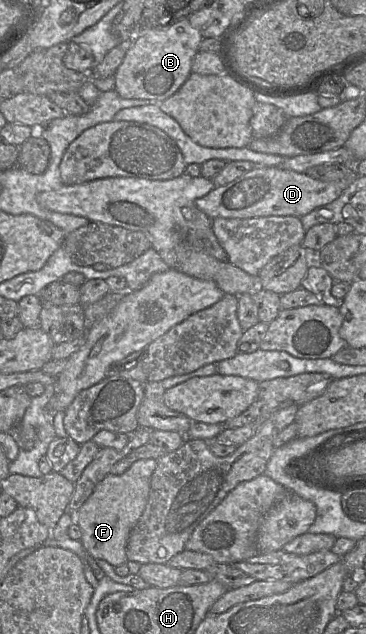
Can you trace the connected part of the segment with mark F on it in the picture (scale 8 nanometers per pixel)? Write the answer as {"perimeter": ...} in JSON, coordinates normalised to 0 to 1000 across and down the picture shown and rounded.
{"perimeter":[[[423,724],[377,726],[331,749],[295,748],[213,804],[208,826],[224,839],[219,853],[260,883],[287,883],[311,894],[350,886],[352,844],[402,797],[413,751],[426,735]]]}

